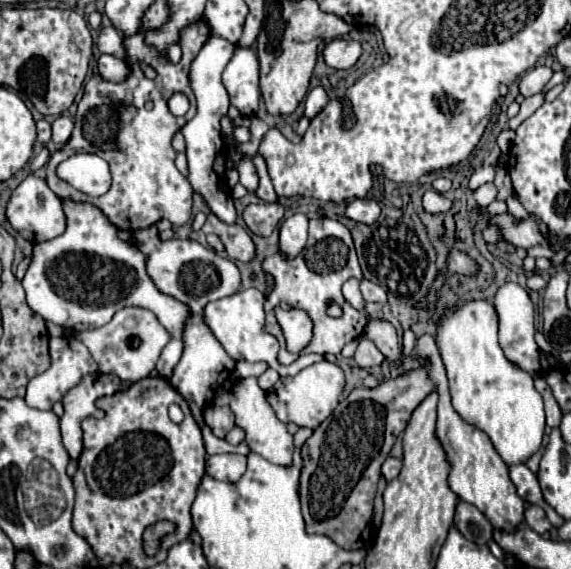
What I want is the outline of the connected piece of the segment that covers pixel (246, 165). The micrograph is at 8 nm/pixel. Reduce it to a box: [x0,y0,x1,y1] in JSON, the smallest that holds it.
[236,157,258,193]

